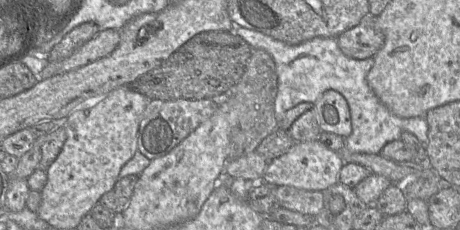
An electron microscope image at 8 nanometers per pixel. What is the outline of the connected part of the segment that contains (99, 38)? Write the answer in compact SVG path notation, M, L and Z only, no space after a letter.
M120 29L100 30L69 57L59 61L48 62L41 71L39 79L47 79L106 57L116 49L119 42Z

